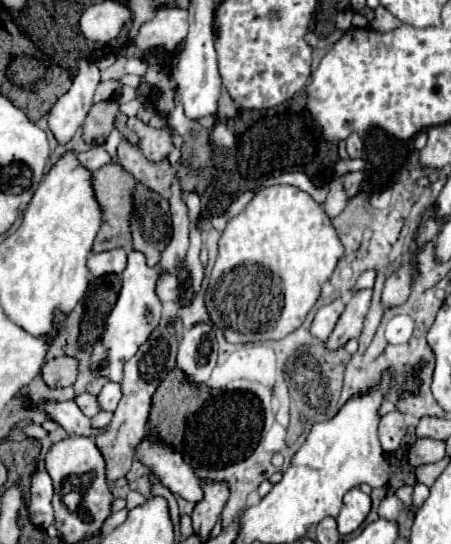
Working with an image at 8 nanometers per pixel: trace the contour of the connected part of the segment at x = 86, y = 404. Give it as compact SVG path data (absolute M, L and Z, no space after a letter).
M81 393L81 395L77 395L73 401L77 403L77 407L79 407L79 409L83 411L83 415L87 415L87 417L93 417L93 415L97 415L97 413L101 411L99 405L95 405L95 395Z

